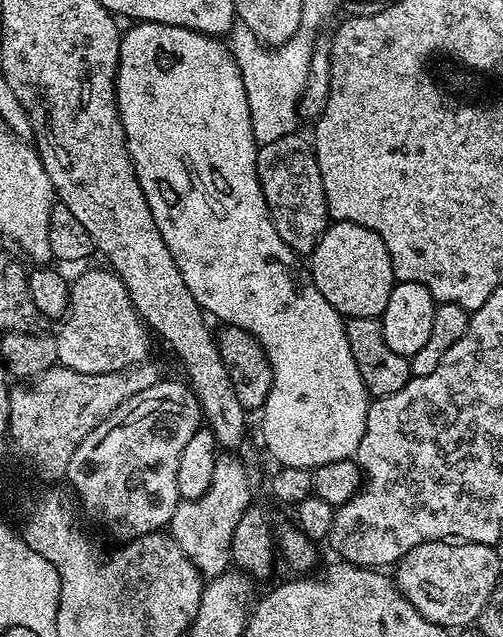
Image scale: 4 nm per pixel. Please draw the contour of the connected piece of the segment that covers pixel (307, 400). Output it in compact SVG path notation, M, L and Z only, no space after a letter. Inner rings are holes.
M134 22L130 31L121 36L119 45L119 65L117 66L117 108L121 114L121 124L125 130L125 144L129 146L129 155L133 159L133 168L137 174L139 185L147 197L147 205L151 209L151 217L155 217L155 225L183 277L187 281L187 289L191 289L191 297L200 305L202 311L222 319L222 324L238 327L253 336L259 344L267 361L271 365L273 380L267 399L259 409L261 415L261 439L269 450L275 464L281 467L301 467L312 469L334 463L340 459L356 456L359 441L363 441L363 429L367 425L367 413L371 396L366 391L359 377L359 369L355 369L355 357L351 357L351 345L347 345L345 319L319 293L313 283L313 277L303 266L296 251L291 250L275 233L275 225L269 216L267 201L263 197L263 189L257 176L257 144L251 129L251 113L247 105L247 93L243 89L243 77L239 73L233 52L220 38L204 35L202 31L192 31L179 25L163 25L162 23Z

